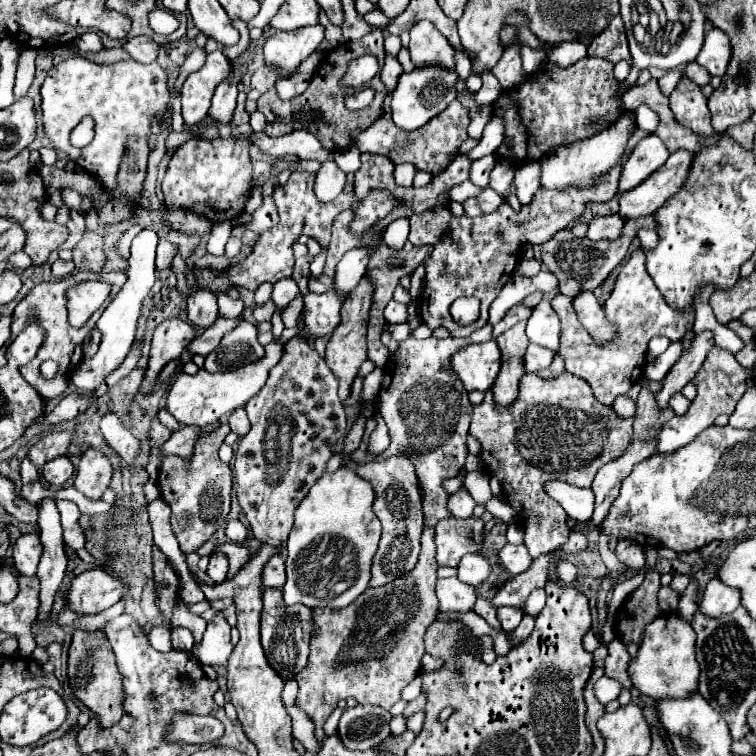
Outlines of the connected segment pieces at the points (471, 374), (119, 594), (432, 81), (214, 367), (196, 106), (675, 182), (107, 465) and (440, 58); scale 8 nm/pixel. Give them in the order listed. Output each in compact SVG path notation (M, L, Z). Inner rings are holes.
M496 342L470 344L454 354L452 366L468 392L486 392L492 388L500 372L500 348Z
M94 568L78 574L64 596L70 602L70 608L84 614L98 614L110 608L114 602L122 600L130 586L118 578L108 574L106 570Z
M416 68L410 74L402 74L398 80L398 86L392 94L392 120L394 120L394 124L406 132L424 126L430 118L440 114L456 98L454 82L456 82L456 74L444 72L440 68Z
M242 320L240 326L224 334L224 338L220 340L220 346L206 356L204 368L208 372L224 372L224 370L234 370L244 364L256 362L258 358L264 356L264 348L258 342L256 334L258 334L256 326L248 320Z
M222 50L208 54L204 66L192 72L182 86L182 118L186 126L200 124L208 114L210 100L218 82L230 72L230 62Z
M688 150L672 152L654 174L636 186L636 190L628 190L628 194L620 196L620 216L628 220L656 212L680 186L684 186L688 164L692 164L692 154Z
M88 448L78 464L74 488L90 500L100 500L112 480L112 462L100 450Z
M428 20L416 22L410 30L408 50L414 66L448 66L448 70L454 70L452 66L456 66L454 48Z

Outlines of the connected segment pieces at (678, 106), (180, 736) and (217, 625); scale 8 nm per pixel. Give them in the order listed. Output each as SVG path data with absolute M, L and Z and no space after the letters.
M686 76L680 78L680 86L676 86L676 90L670 94L670 108L674 118L680 124L688 126L692 132L700 136L714 134L710 126L710 110L708 110L706 96Z
M178 714L170 726L170 736L174 740L182 740L188 744L208 744L220 740L224 734L224 726L214 716L192 716Z
M218 612L212 622L208 622L208 628L204 632L204 638L200 644L192 648L192 654L202 664L212 664L214 668L228 666L228 658L232 654L234 646L230 642L230 626L224 620L224 614Z

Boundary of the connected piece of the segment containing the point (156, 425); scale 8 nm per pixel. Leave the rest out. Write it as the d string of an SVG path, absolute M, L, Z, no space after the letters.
M156 420L156 422L152 422L152 430L150 430L150 446L162 446L168 438L170 438L170 430L164 426L164 424L160 424L160 420Z

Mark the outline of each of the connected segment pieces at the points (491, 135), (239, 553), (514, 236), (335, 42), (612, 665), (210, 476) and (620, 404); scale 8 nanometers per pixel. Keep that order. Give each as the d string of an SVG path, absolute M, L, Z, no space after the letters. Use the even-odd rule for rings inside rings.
M492 116L492 120L486 124L484 128L484 134L482 134L482 142L472 150L468 152L472 160L478 160L486 154L492 154L498 150L498 146L502 144L504 140L504 118L500 116Z
M226 542L222 546L218 546L220 552L224 552L230 560L230 570L228 570L228 578L232 578L250 558L252 550L248 546L240 546L240 544L232 544L232 542Z
M618 168L610 170L600 186L590 190L538 190L532 204L522 206L518 214L512 212L512 208L502 202L498 210L492 214L484 214L478 218L454 218L448 208L434 208L426 210L424 214L410 216L410 233L408 240L412 244L434 244L434 249L428 262L426 262L426 284L422 294L418 296L418 308L422 310L422 320L428 328L446 326L452 338L466 338L474 330L482 328L488 322L488 308L504 288L504 284L510 280L510 274L516 268L516 262L520 260L520 248L524 242L530 244L542 244L548 242L558 230L570 226L570 222L578 220L584 212L584 204L588 202L608 202L618 192ZM450 228L450 236L446 240L438 240L442 230ZM460 296L476 296L482 302L480 318L468 328L462 328L454 324L450 318L450 304Z
M320 12L320 24L325 28L325 39L330 42L332 48L336 48L340 44L344 43L344 38L342 36L341 28L328 22L326 14Z
M614 638L608 644L608 656L606 656L606 666L604 666L604 674L608 678L616 678L618 682L622 682L624 688L632 688L630 678L628 678L628 662L630 662L630 654L626 650L626 646Z
M222 424L210 436L202 436L194 446L194 456L184 464L178 456L164 456L158 472L160 498L172 508L172 528L180 542L184 554L196 552L220 526L226 524L230 512L230 492L232 492L232 470L228 464L222 464L218 458L218 448L222 446L226 434L230 432L228 424Z
M622 394L622 396L616 398L616 402L614 402L614 410L616 410L620 416L624 416L624 418L634 416L634 414L636 414L636 400L632 400L628 394Z

